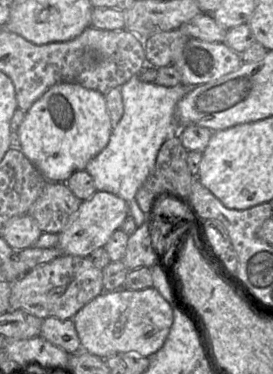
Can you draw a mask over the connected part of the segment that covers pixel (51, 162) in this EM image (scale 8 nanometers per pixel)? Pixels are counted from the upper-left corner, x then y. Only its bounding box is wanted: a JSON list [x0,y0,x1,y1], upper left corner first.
[17,83,113,183]

